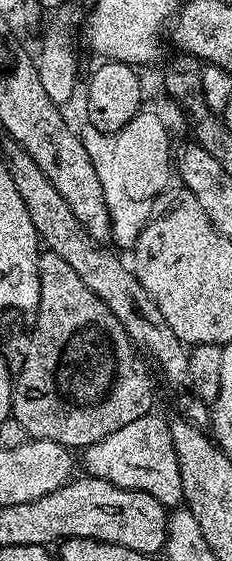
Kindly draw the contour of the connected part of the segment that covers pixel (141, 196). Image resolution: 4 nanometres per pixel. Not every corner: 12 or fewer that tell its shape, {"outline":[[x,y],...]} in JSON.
{"outline":[[151,109],[79,136],[97,170],[112,240],[134,246],[173,169]]}

